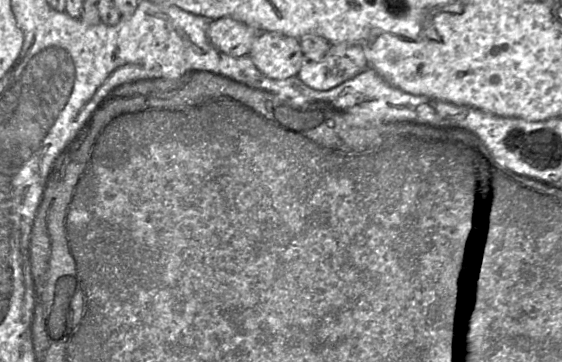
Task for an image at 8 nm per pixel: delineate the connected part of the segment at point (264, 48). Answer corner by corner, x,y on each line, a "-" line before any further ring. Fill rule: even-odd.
260,32
248,56
264,76
275,80
297,76
304,59
298,39
275,32

